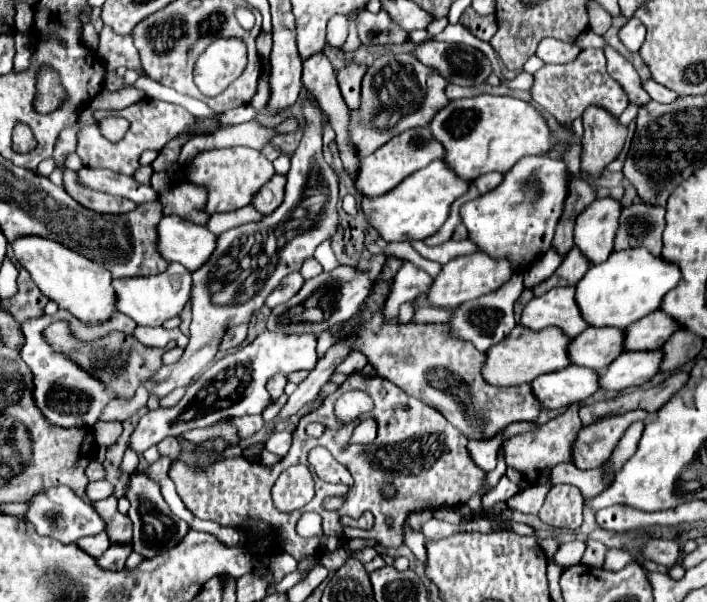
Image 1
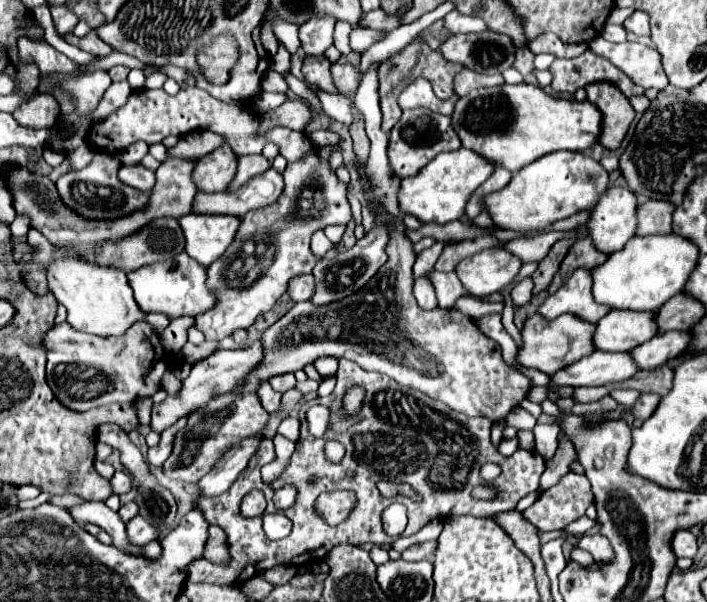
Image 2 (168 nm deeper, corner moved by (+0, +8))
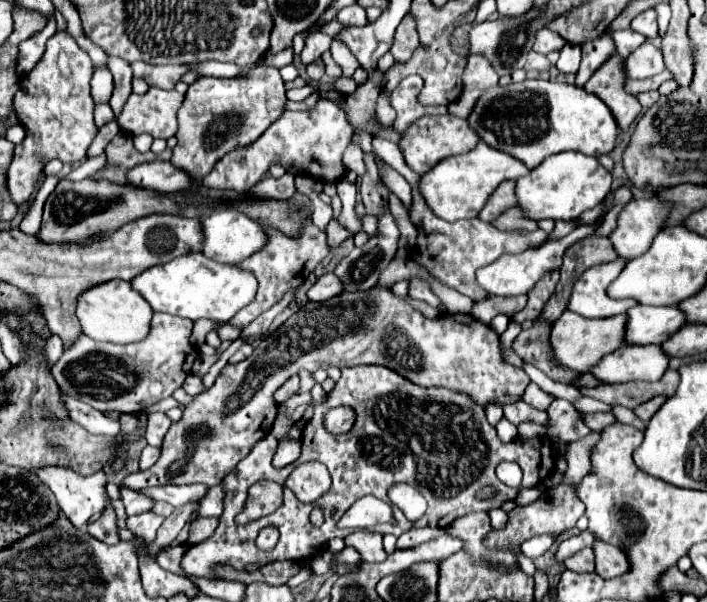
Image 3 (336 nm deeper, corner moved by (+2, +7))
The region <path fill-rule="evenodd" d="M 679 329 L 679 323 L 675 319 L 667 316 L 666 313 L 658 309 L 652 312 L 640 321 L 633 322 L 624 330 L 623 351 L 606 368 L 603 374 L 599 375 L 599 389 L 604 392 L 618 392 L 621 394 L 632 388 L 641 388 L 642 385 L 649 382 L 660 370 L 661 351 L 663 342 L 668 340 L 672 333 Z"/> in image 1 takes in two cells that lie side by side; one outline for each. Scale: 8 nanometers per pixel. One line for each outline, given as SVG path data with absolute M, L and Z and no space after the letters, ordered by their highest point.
M658 309L640 321L633 322L624 330L623 351L658 350L672 333L679 329L679 323Z
M622 351L614 361L606 368L603 374L599 375L599 389L604 392L618 392L621 394L632 388L641 388L642 385L649 382L660 370L661 351Z

